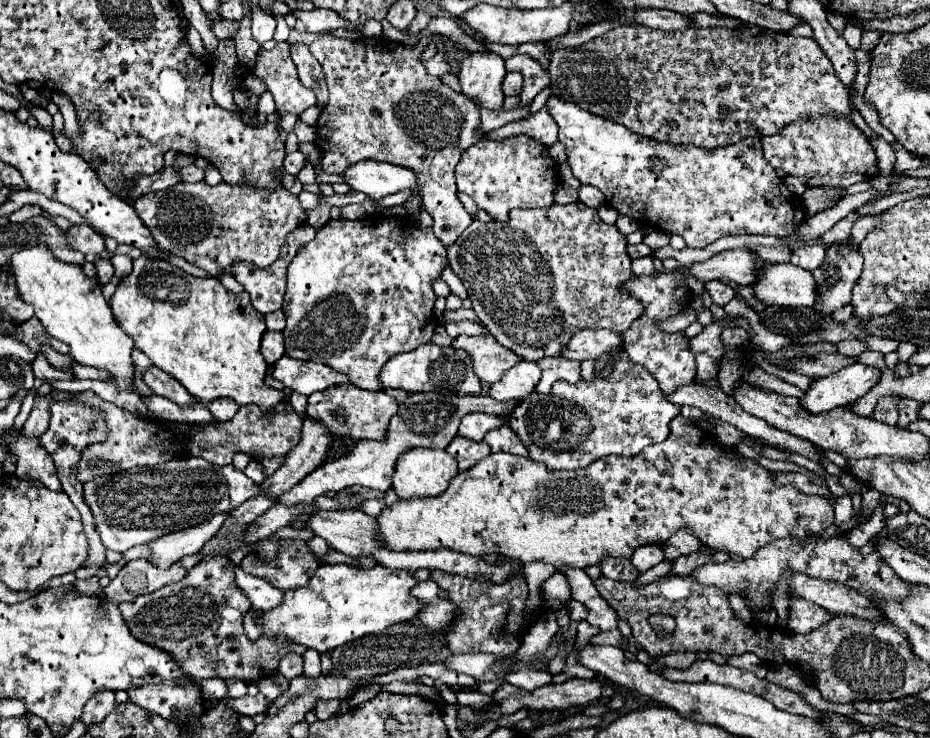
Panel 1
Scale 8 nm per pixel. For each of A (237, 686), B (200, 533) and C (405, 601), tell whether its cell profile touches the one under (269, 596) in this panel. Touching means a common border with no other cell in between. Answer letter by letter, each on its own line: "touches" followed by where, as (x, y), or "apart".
A: apart
B: apart
C: touches (278, 604)

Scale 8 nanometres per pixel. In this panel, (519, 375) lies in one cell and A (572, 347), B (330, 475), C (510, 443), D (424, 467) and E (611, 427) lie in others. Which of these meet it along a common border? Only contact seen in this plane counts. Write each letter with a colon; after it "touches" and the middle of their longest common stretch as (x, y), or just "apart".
A: apart
B: touches (500, 400)
C: apart
D: apart
E: touches (526, 396)

